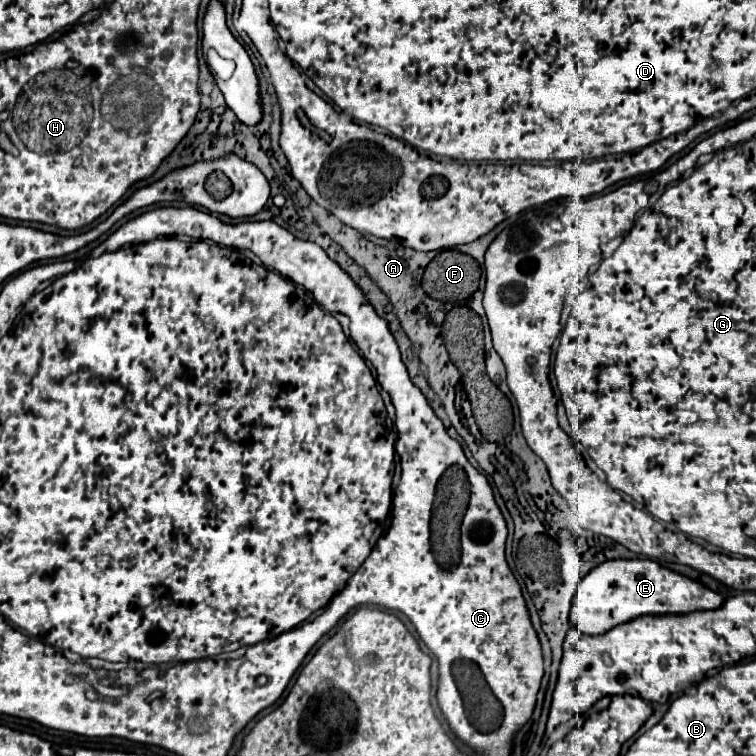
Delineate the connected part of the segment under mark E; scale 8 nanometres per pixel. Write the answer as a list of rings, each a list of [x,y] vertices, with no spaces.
[[[639,558],[637,560],[607,560],[607,562],[599,564],[597,568],[593,568],[581,580],[575,602],[573,602],[573,610],[569,616],[569,624],[587,636],[599,636],[619,624],[639,618],[639,616],[665,616],[665,614],[689,614],[689,612],[697,612],[697,610],[717,610],[723,602],[725,602],[725,598],[721,594],[717,594],[717,592],[705,588],[703,584],[689,580],[677,572],[671,572],[653,560],[647,560],[647,558],[645,560],[639,560]]]

